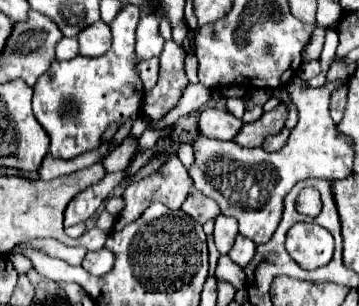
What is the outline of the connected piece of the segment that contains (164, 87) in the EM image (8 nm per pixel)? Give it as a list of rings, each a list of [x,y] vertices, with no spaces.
[[[172,39],[165,41],[160,54],[160,78],[158,84],[144,94],[142,112],[152,120],[164,118],[172,108],[178,106],[178,100],[186,86],[190,84],[184,72],[186,50],[178,46]]]

